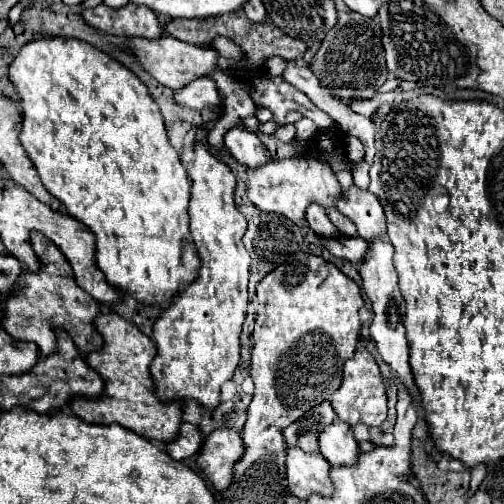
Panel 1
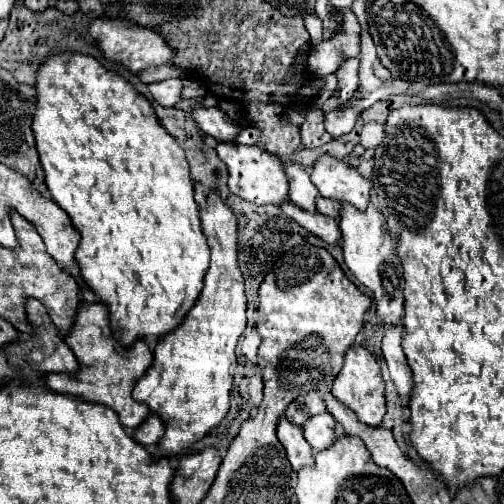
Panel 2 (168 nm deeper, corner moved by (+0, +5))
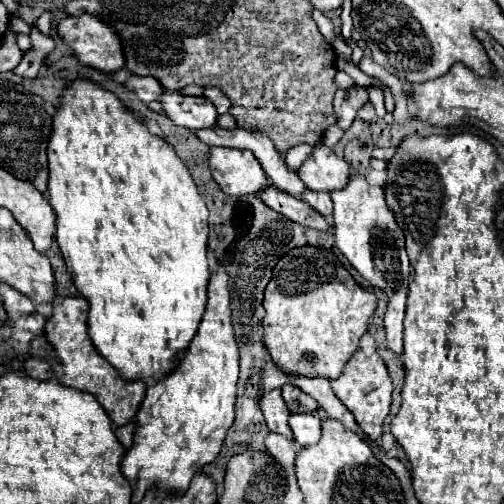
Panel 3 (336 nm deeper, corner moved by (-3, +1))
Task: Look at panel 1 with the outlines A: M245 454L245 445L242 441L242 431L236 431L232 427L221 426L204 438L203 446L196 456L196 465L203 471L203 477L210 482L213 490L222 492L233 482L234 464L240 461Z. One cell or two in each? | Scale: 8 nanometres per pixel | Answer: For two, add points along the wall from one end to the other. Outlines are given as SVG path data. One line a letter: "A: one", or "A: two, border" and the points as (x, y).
A: one

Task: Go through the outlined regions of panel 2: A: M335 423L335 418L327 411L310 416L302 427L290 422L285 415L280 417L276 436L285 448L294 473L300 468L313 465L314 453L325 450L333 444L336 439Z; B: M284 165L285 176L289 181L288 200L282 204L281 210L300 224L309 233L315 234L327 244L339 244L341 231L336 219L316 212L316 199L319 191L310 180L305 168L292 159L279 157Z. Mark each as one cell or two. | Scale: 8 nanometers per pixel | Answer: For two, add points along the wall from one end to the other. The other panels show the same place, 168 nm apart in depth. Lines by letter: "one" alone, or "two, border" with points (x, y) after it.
A: two, border (302, 427), (302, 435), (314, 452)
B: two, border (288, 199), (305, 210), (315, 211)

